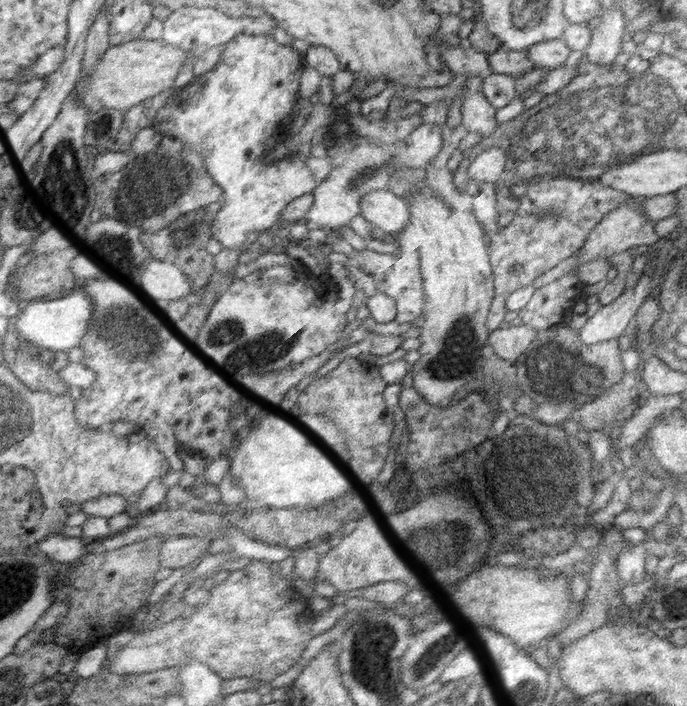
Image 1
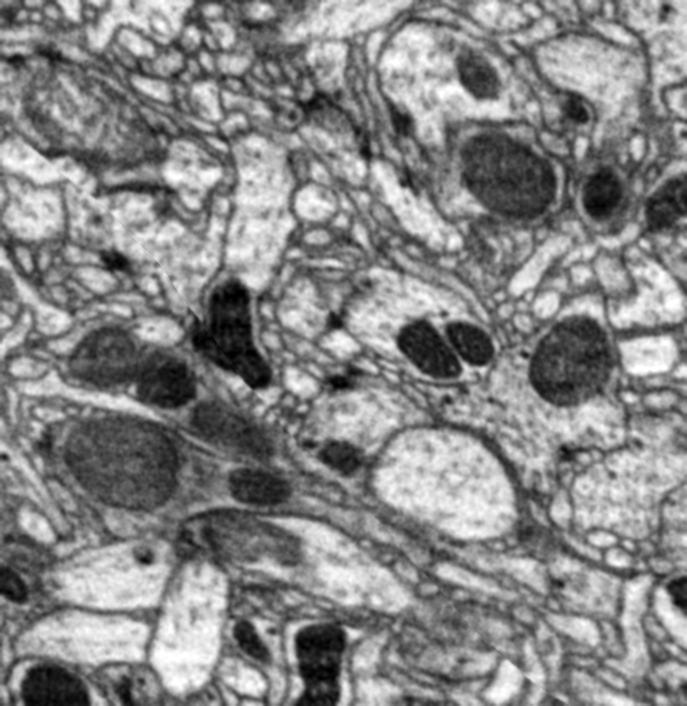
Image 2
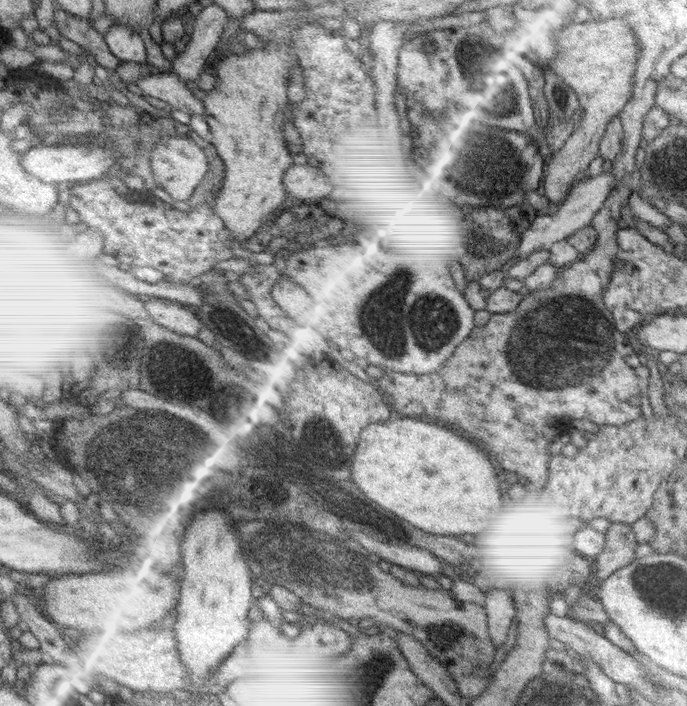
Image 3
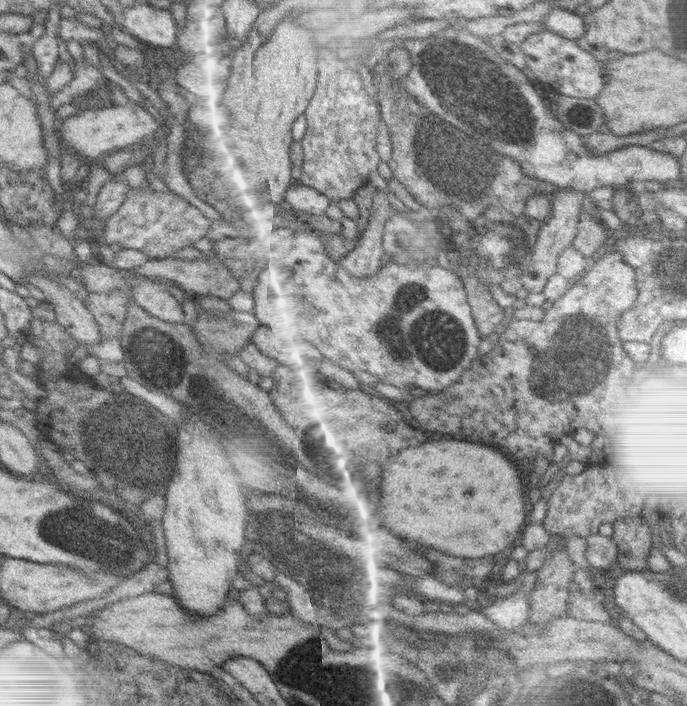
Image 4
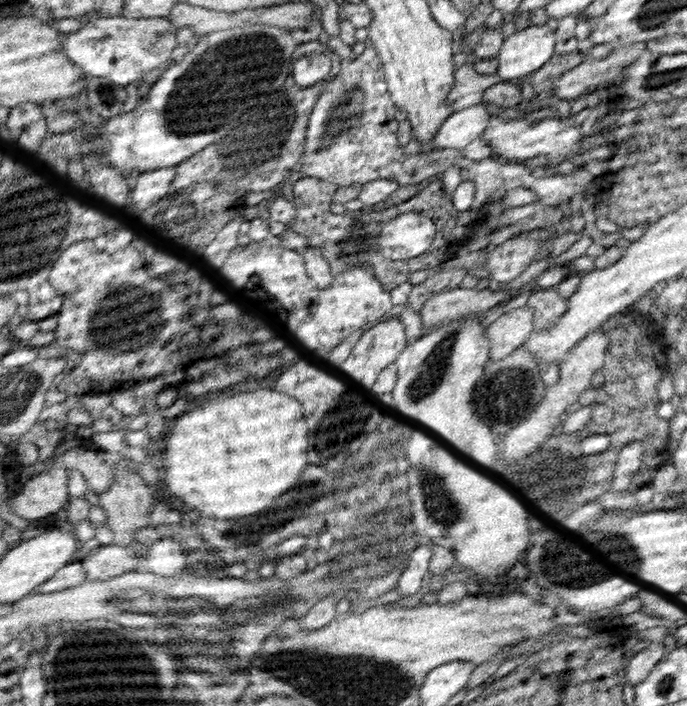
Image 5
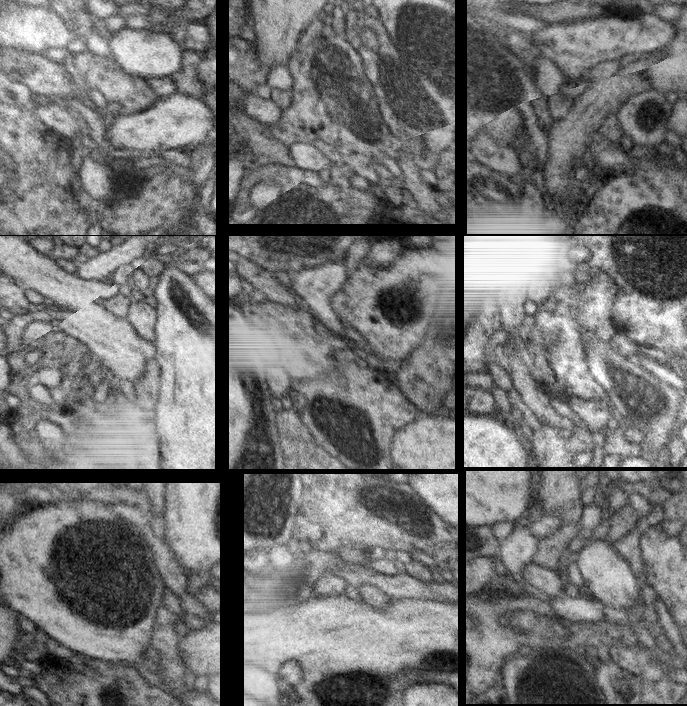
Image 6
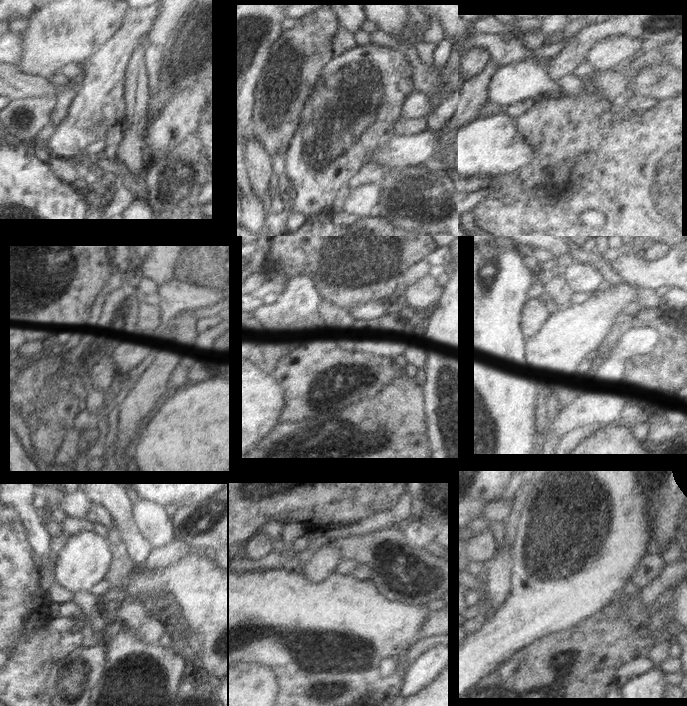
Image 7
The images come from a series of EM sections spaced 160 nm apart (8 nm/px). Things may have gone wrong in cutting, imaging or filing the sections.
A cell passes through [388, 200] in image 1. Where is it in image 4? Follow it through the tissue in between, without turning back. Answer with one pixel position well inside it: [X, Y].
[298, 197]

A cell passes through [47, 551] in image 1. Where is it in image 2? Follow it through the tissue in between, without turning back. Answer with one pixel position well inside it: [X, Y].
[634, 599]

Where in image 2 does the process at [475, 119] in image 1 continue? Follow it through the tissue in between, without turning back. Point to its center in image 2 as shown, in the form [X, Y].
[203, 98]

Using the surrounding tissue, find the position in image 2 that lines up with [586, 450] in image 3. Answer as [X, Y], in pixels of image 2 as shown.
[593, 471]

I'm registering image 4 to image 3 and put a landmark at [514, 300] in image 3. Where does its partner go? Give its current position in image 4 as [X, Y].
[525, 317]

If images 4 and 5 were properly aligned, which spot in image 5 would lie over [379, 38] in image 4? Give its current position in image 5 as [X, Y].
[319, 42]

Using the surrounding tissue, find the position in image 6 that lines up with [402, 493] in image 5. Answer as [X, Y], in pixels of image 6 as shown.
[300, 505]

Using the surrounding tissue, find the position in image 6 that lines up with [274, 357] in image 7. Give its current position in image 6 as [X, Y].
[416, 409]

